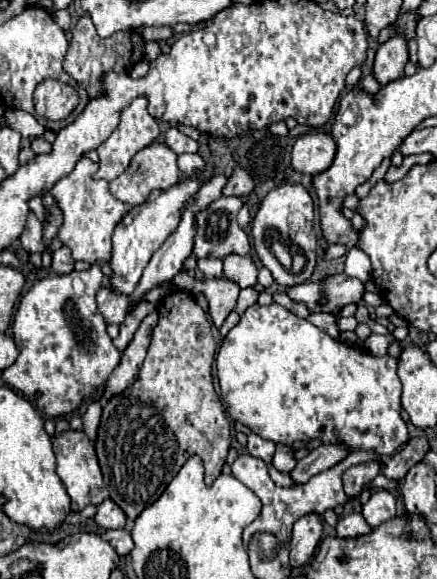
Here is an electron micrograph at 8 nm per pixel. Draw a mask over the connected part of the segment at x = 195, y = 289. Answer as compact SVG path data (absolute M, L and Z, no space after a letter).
M186 272L174 276L174 286L190 294L202 294L208 302L208 312L216 328L220 328L228 318L228 314L236 308L236 300L240 292L240 288L230 280L216 280L216 278L194 280Z

